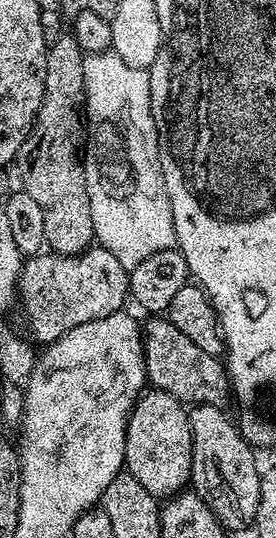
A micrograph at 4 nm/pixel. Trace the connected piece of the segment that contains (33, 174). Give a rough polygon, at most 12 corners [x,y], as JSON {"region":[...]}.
{"region":[[48,45],[45,96],[21,144],[21,188],[54,253],[95,242],[81,151],[83,49]]}

